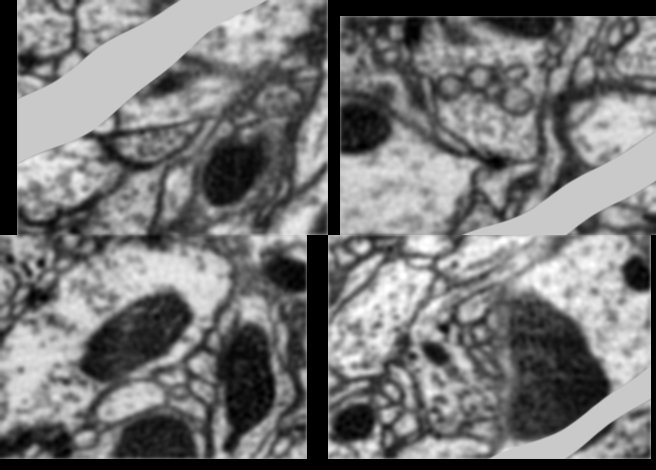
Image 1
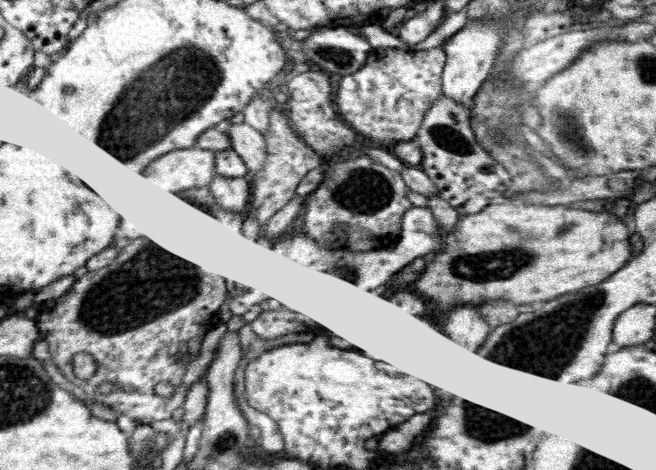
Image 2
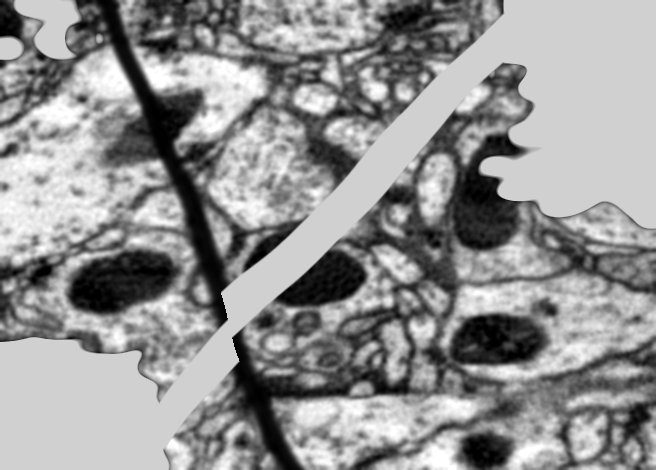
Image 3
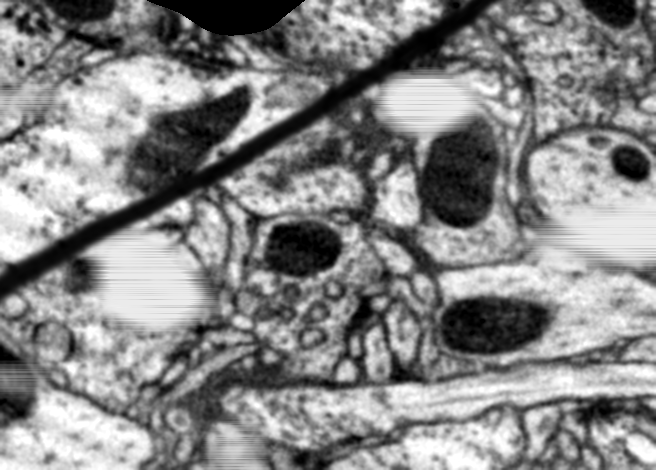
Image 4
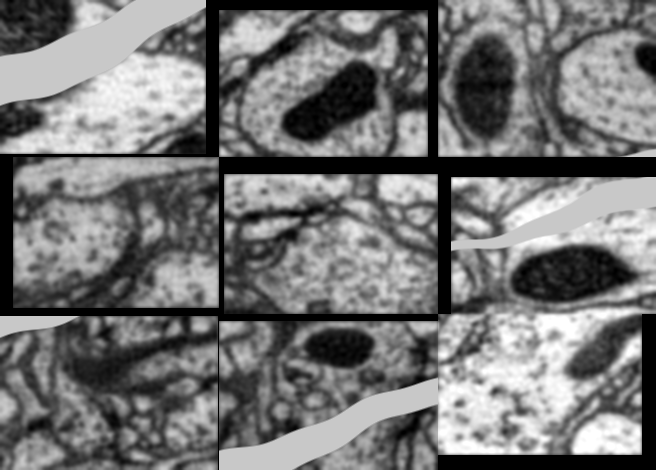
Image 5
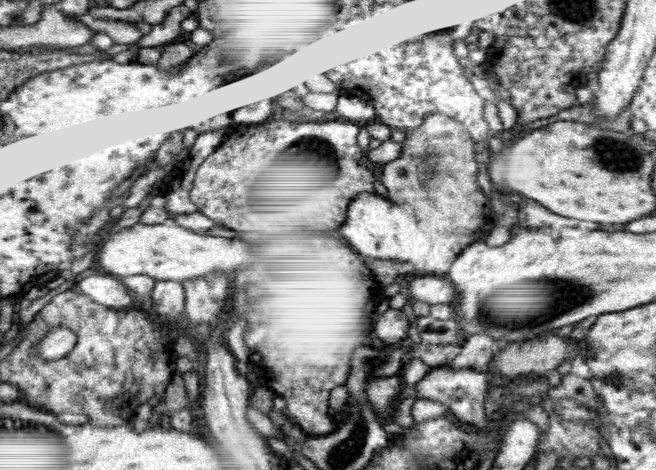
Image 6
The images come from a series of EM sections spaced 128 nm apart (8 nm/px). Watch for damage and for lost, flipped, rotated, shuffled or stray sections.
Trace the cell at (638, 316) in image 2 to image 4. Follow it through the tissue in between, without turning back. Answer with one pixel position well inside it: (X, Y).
(542, 424)

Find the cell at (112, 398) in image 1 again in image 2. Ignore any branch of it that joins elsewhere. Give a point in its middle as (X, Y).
(186, 169)

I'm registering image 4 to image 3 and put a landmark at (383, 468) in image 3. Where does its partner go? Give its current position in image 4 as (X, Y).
(368, 458)

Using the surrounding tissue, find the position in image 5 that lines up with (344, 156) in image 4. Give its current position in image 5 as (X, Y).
(366, 96)

